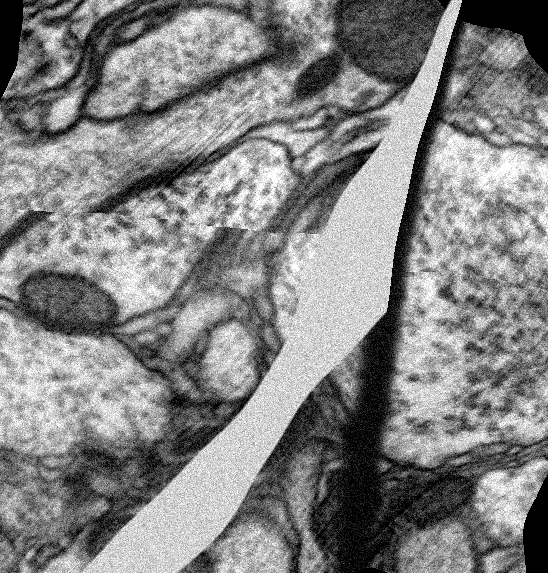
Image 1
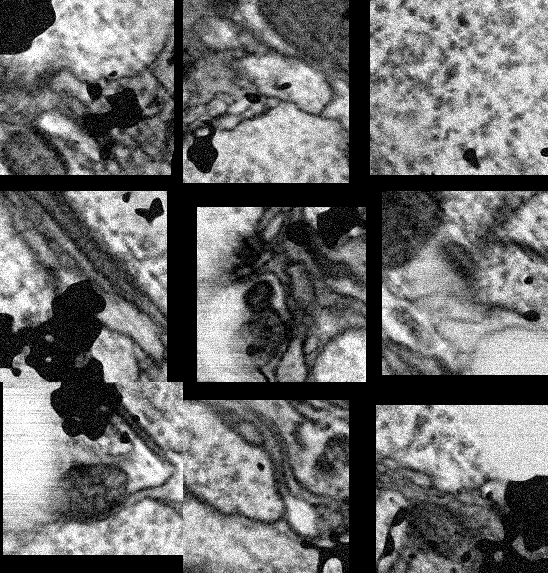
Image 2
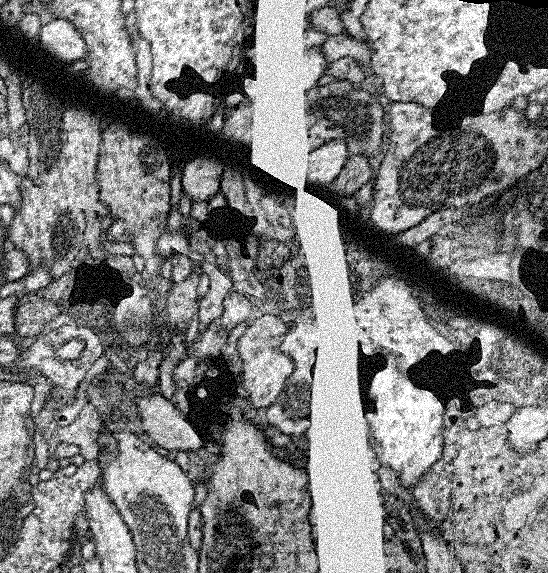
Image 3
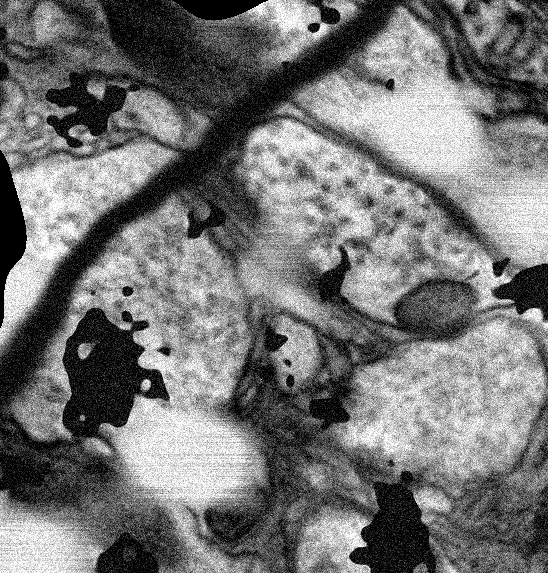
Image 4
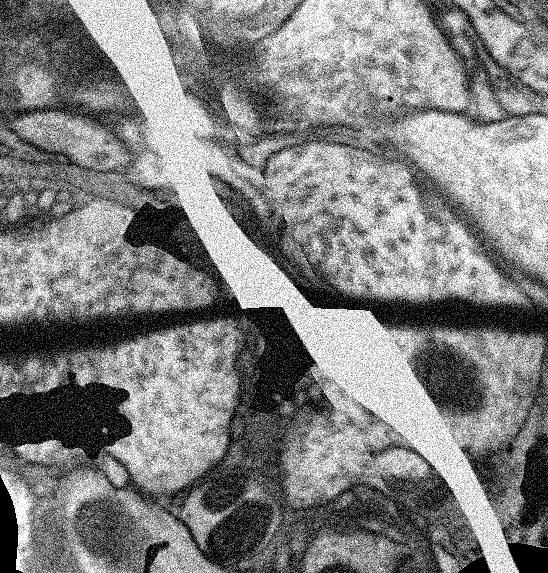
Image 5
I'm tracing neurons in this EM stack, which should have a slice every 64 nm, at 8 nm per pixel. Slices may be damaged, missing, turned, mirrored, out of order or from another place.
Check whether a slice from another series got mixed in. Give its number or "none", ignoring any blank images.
3

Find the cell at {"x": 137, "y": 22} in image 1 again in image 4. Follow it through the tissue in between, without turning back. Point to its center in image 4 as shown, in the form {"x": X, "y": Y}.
{"x": 421, "y": 10}

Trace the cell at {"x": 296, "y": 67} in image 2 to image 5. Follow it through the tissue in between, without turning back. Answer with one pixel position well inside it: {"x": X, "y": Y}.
{"x": 84, "y": 143}

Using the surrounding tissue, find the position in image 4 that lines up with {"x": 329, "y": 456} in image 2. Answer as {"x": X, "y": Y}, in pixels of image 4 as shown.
{"x": 507, "y": 36}

